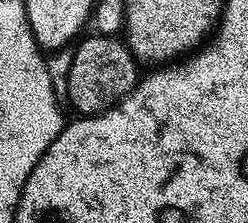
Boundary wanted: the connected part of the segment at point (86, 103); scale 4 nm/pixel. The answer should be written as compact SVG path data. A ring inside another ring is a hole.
M83 36L73 46L70 70L66 76L65 100L70 100L75 114L83 117L96 117L100 113L107 113L122 102L140 80L139 62L130 52L125 40L117 36L93 36Z

